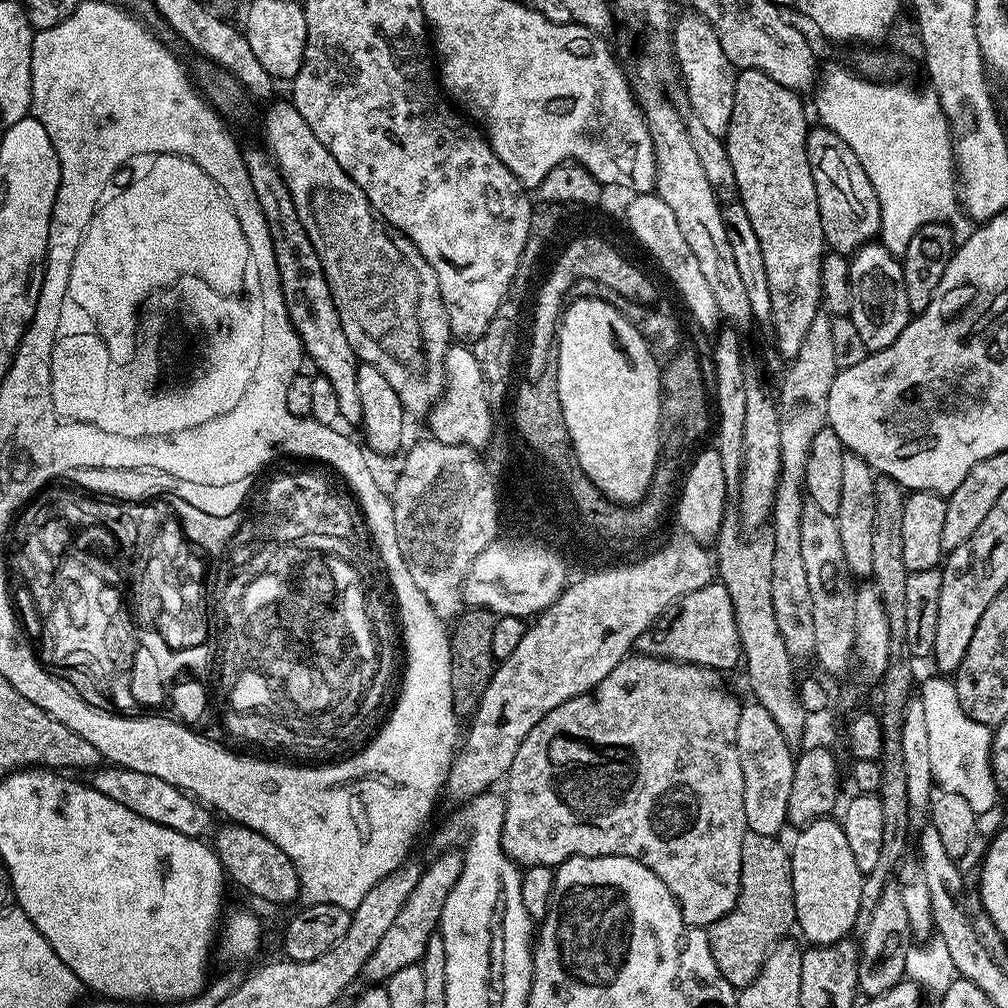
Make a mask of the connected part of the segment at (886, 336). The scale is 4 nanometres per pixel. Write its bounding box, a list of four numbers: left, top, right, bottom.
[848,242,914,352]

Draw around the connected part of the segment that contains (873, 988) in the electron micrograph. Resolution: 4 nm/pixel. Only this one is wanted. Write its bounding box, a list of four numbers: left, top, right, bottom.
[858,882,914,998]

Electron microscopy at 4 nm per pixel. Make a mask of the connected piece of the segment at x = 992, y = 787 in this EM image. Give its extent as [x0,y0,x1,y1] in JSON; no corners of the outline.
[918,676,999,815]

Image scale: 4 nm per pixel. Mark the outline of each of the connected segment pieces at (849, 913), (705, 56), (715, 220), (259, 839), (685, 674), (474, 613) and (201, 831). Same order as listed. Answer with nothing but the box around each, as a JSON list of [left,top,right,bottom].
[[790,818,865,946],[672,10,737,138],[638,92,753,326],[214,822,300,904],[502,654,748,929],[449,608,497,718],[90,766,213,838]]

